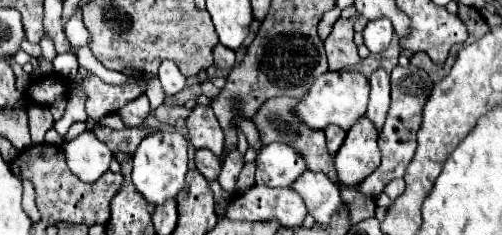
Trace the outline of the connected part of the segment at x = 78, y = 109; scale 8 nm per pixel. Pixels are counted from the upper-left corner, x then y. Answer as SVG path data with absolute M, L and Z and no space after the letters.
M76 75L76 93L72 99L68 99L68 107L66 107L66 113L60 121L56 121L56 131L64 137L68 127L74 123L74 121L86 121L88 115L84 111L84 101L82 101L82 91L80 91L80 83L82 83L82 75Z

